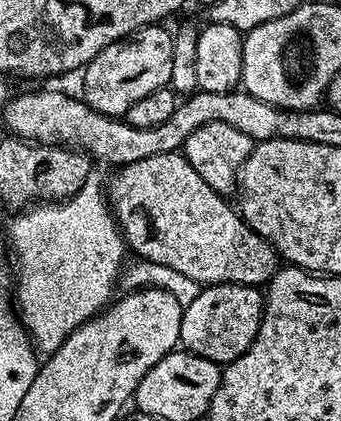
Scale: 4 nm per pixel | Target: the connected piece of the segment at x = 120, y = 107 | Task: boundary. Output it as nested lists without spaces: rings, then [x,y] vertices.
[[[155,24],[135,30],[128,40],[113,42],[84,67],[80,94],[87,106],[110,118],[117,118],[125,116],[128,108],[132,108],[136,100],[148,96],[148,92],[170,86],[174,35],[164,27]]]

